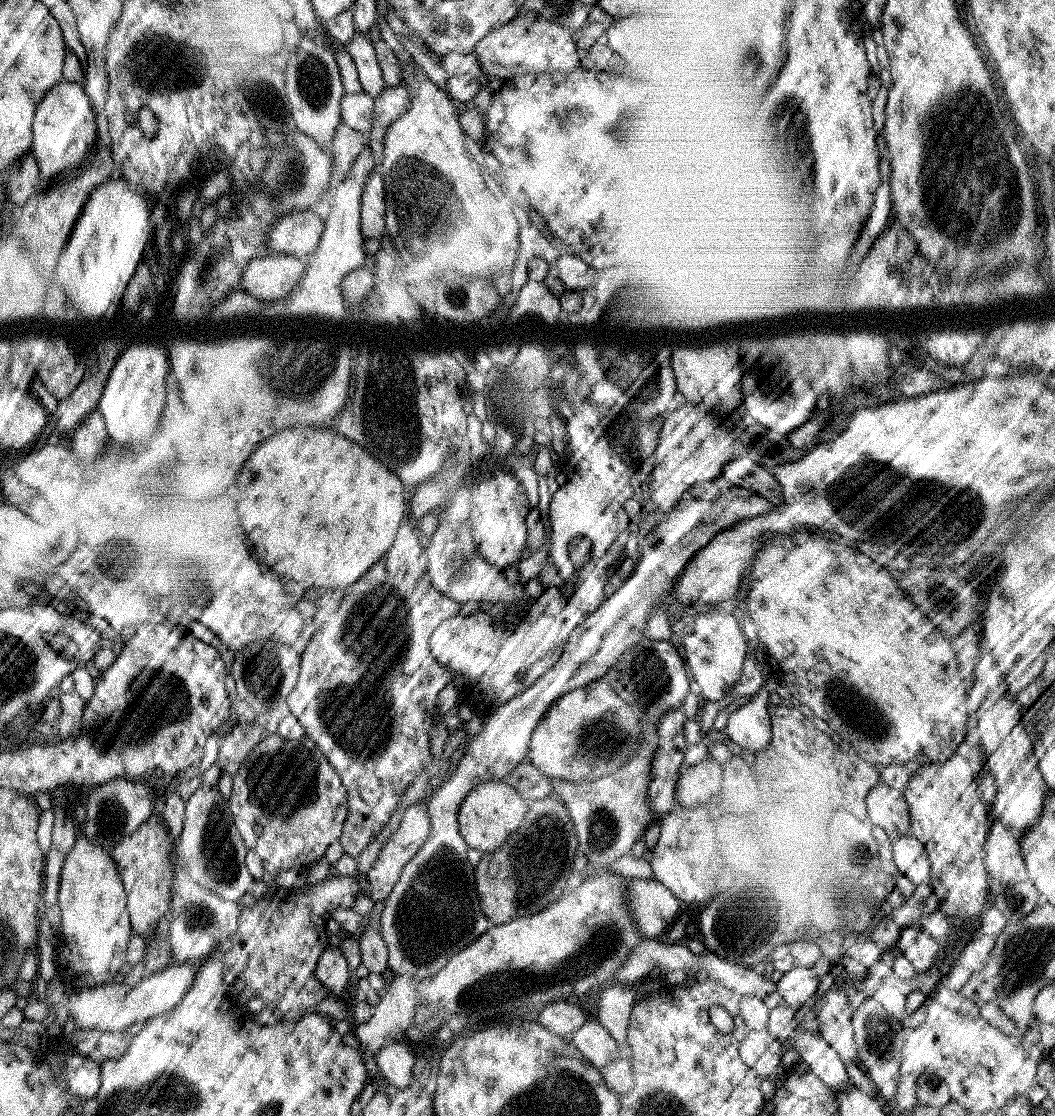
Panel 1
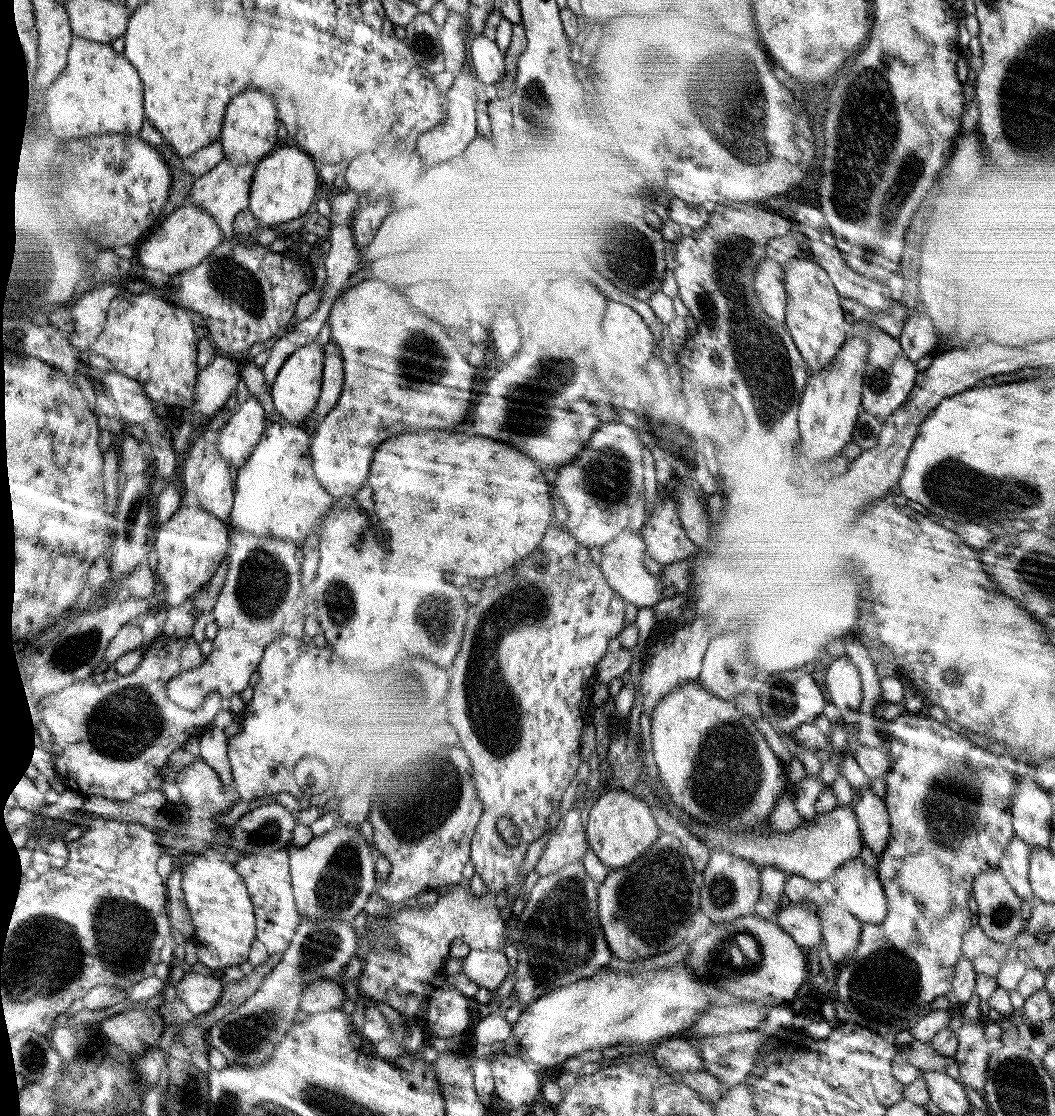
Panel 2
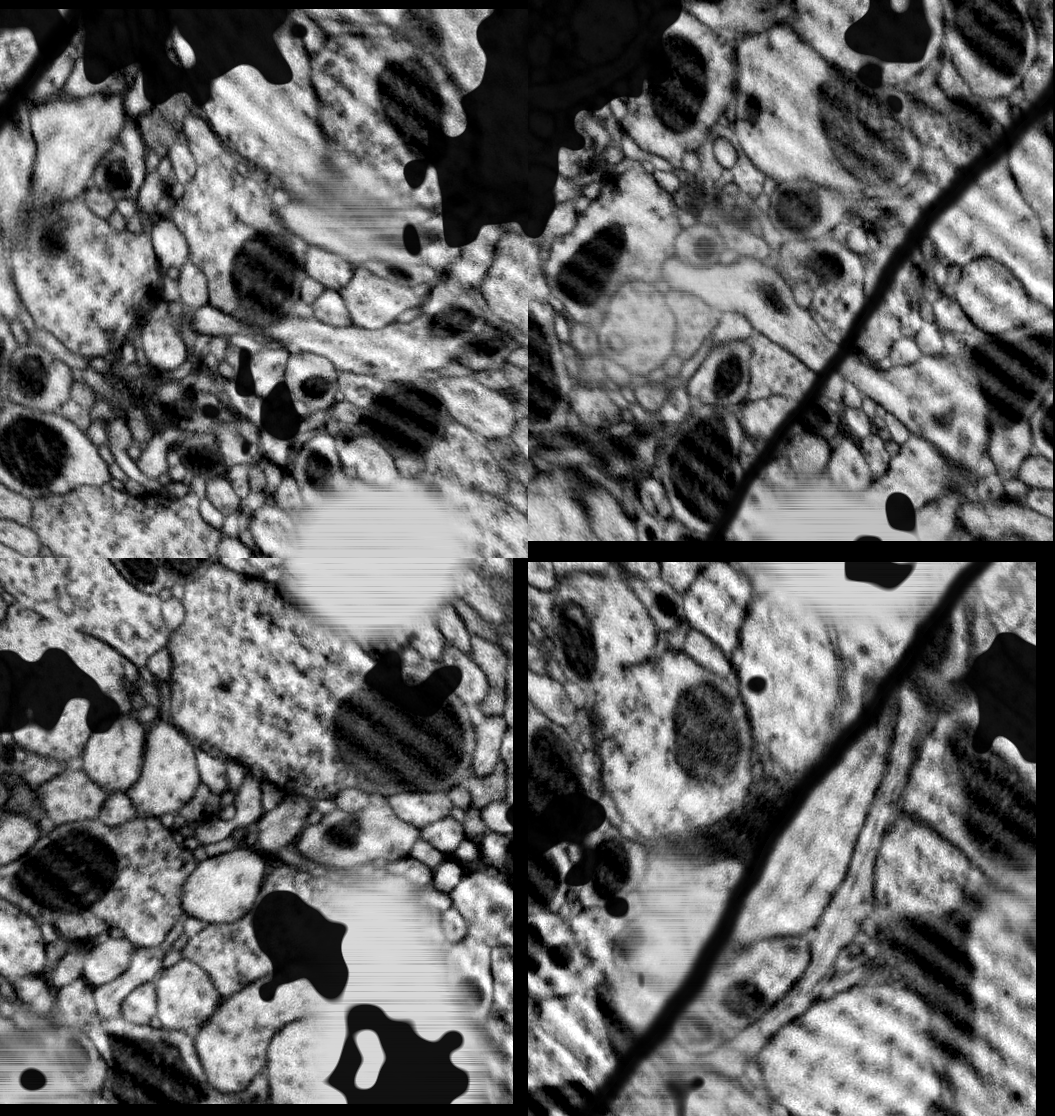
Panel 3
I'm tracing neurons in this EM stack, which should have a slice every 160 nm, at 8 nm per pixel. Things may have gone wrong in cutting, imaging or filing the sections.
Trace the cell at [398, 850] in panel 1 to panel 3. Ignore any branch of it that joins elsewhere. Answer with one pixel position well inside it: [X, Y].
[949, 314]

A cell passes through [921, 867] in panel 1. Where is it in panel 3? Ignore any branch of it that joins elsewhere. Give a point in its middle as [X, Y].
[328, 307]

